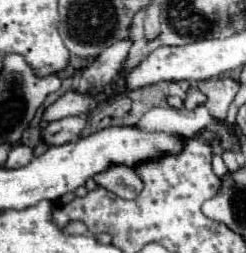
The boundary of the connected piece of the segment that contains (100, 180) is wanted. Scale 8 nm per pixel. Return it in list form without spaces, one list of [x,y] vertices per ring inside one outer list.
[[[108,167],[108,171],[94,175],[94,181],[122,199],[136,199],[144,187],[132,167]]]

